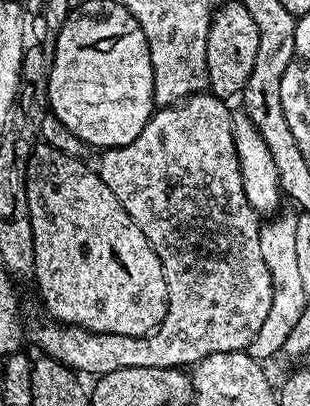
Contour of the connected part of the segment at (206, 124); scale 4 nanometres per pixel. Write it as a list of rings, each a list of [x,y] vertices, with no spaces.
[[[202,91],[171,105],[158,108],[131,143],[106,149],[100,154],[99,172],[103,183],[115,193],[129,193],[123,207],[127,215],[147,235],[151,247],[165,268],[169,306],[160,325],[144,337],[93,333],[79,325],[48,323],[33,329],[33,341],[42,354],[62,361],[78,374],[100,375],[123,367],[192,367],[216,353],[248,350],[270,314],[274,291],[271,271],[259,247],[263,224],[245,194],[243,175],[237,158],[233,113],[226,102]]]

